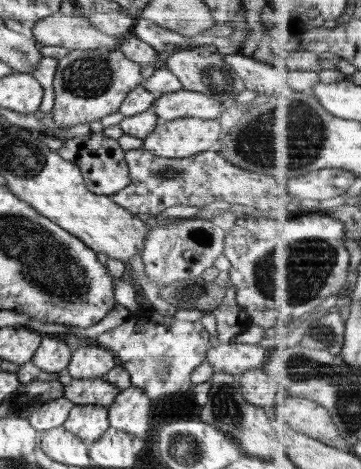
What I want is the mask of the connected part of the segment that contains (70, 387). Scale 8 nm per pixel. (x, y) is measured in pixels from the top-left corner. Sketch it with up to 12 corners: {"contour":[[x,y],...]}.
{"contour":[[60,374],[63,396],[74,405],[109,407],[119,388],[104,378]]}

